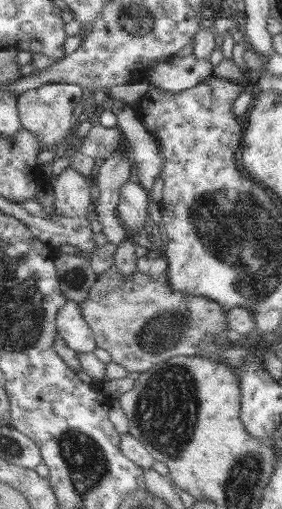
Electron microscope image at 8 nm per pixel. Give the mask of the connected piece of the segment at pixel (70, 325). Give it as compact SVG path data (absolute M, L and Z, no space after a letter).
M69 299L69 305L61 308L57 325L60 337L75 352L91 354L98 348L96 335L88 321L83 317L83 311L81 311L77 301Z

